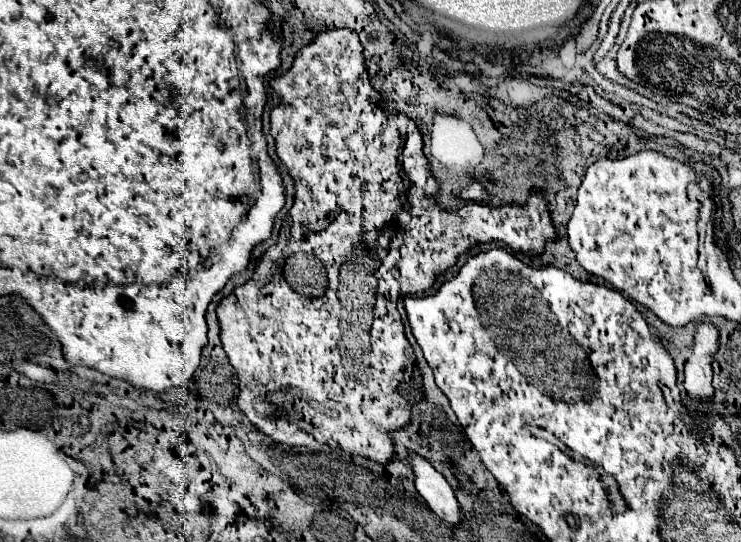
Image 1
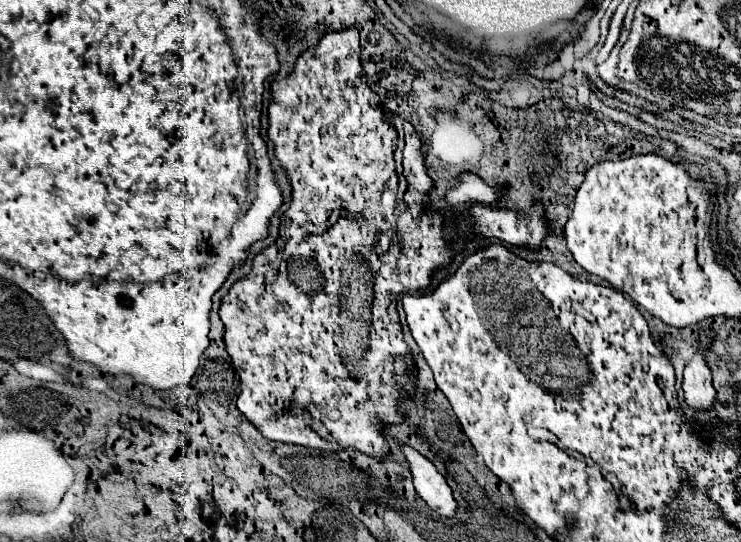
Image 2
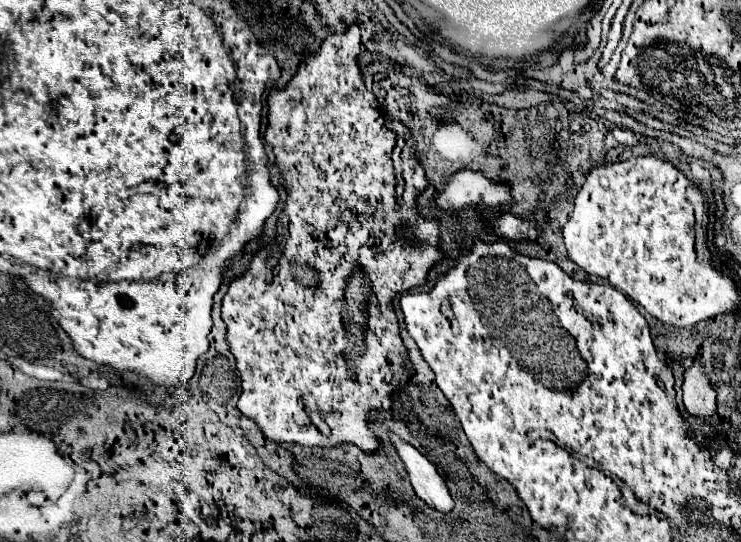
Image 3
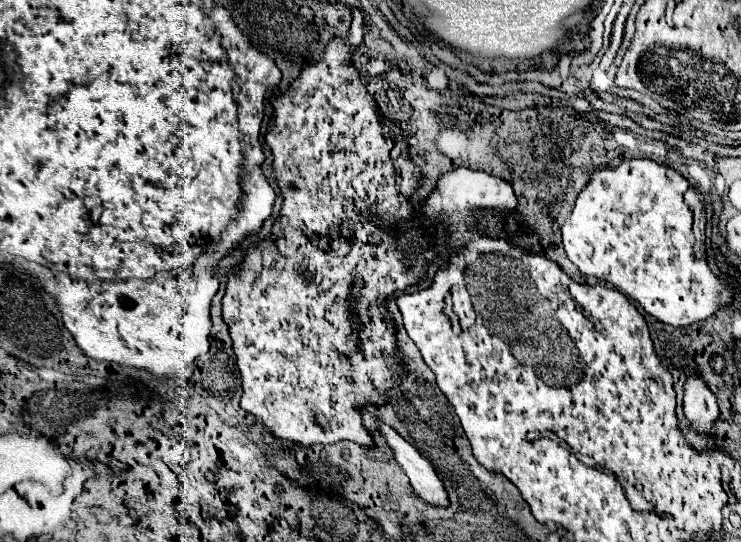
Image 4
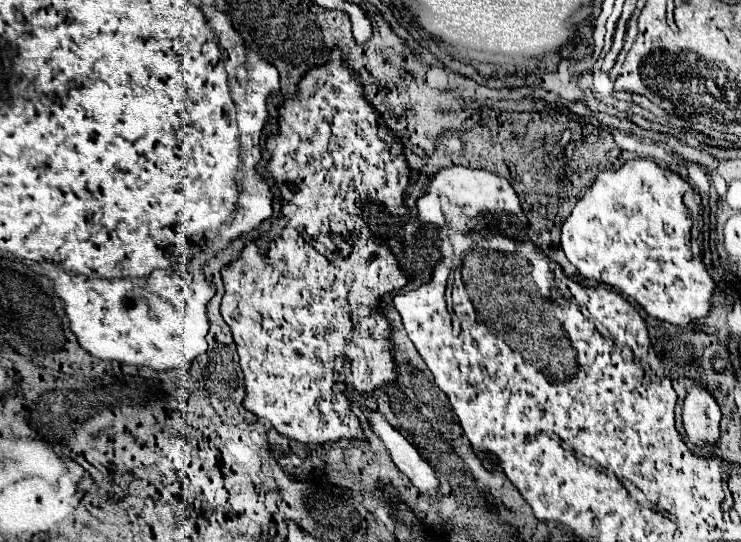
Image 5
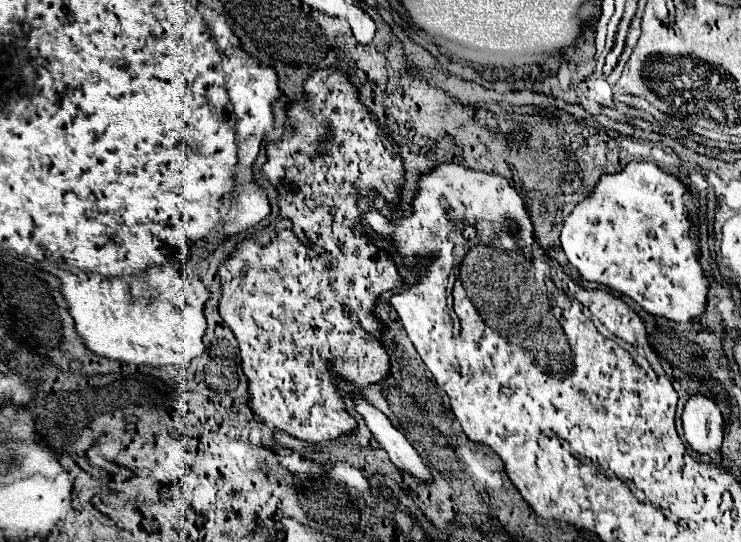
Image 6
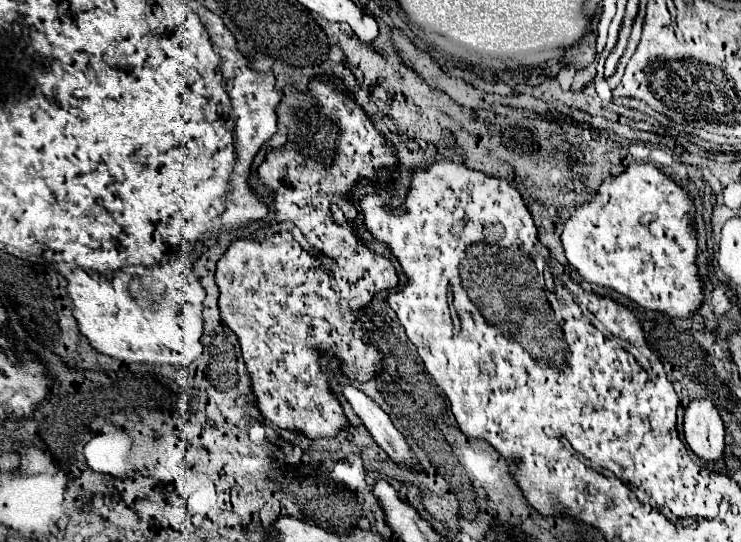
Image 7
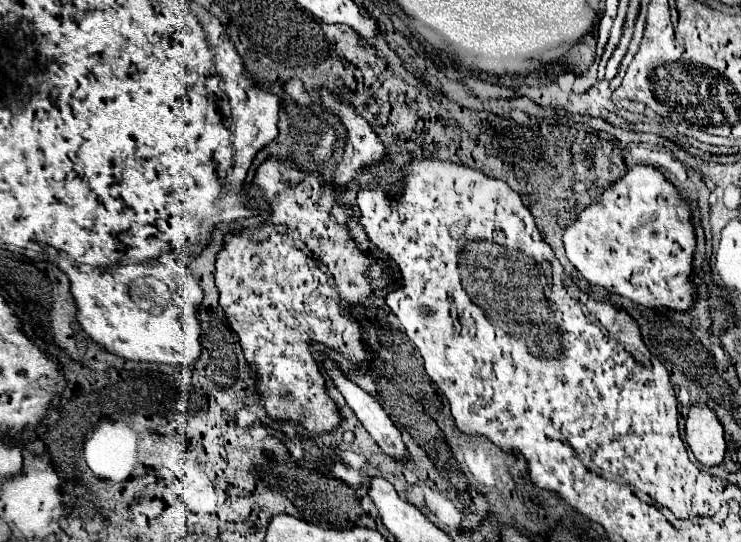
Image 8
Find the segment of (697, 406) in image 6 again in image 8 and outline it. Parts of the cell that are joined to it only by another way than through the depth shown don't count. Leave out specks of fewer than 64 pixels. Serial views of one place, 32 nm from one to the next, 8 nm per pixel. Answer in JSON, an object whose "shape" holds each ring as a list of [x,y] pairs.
{"shape":[[[692,404],[686,416],[686,442],[704,466],[718,466],[724,460],[724,428],[708,404]]]}

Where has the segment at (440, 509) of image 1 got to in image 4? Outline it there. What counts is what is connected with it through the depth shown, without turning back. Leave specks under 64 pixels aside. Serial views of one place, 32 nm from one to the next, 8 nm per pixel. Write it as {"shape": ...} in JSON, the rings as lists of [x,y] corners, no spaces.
{"shape":[[[380,422],[380,432],[386,438],[386,442],[390,444],[390,448],[394,450],[396,462],[408,474],[414,492],[432,506],[448,508],[450,500],[448,500],[446,488],[442,480],[438,478],[434,466],[412,444],[408,444],[400,434],[390,430],[384,422]]]}

